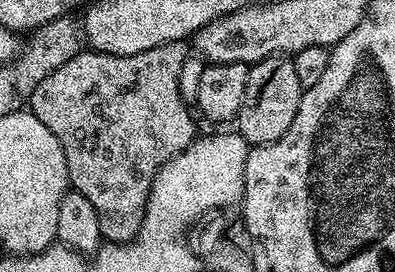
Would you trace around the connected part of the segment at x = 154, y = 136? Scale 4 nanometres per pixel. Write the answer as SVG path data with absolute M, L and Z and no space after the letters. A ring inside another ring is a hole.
M184 41L158 45L154 49L146 49L146 53L134 53L133 55L111 55L105 51L85 49L78 57L66 61L66 65L54 69L54 73L50 73L50 77L46 77L46 81L42 81L42 85L38 85L38 89L34 89L30 100L32 115L38 117L38 121L42 121L42 125L46 125L46 129L50 129L50 133L54 133L54 137L58 137L58 145L62 145L62 153L66 153L66 169L71 190L82 193L82 197L86 197L86 201L90 201L90 205L94 205L94 213L98 213L100 234L109 244L123 245L131 243L135 239L144 220L144 210L148 204L148 194L152 188L152 182L159 173L160 167L166 165L175 155L180 155L189 147L192 140L197 138L198 130L196 131L196 123L192 120L193 112L180 92L182 65L189 53L189 44Z

